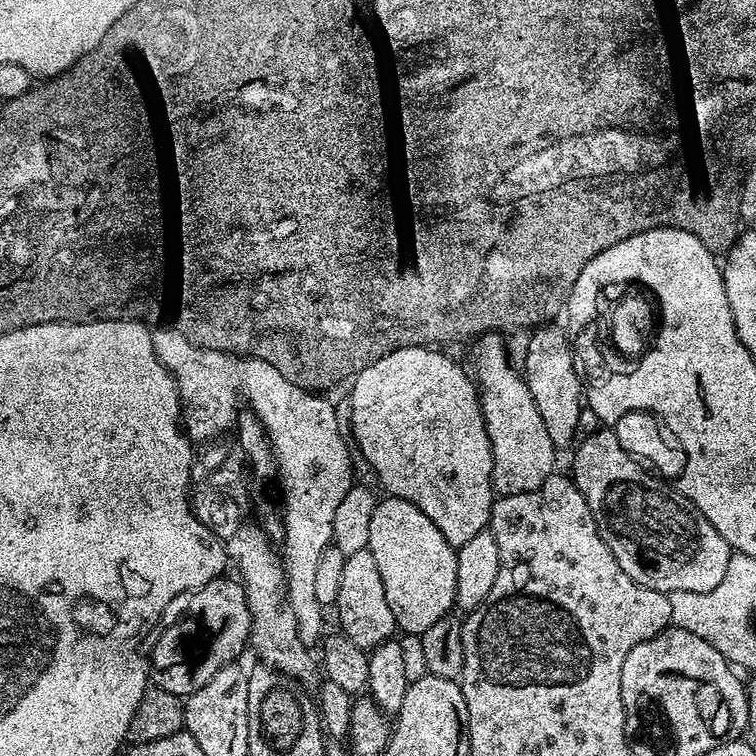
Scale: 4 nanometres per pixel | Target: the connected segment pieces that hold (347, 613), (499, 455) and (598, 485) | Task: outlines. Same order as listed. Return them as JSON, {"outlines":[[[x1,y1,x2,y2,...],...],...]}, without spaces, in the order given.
{"outlines":[[[367,548,344,557,342,583,338,586,334,611,340,619,339,631,359,648,371,650,397,635,396,619,390,610,390,602,386,602,386,590,382,590,382,577,378,574,374,554,370,554]],[[485,332,475,341,476,372,480,394,480,408,484,412,486,430,492,447,492,491,496,496,526,494,538,490,546,478,557,471,558,449,550,442,550,434,542,423,542,414,530,398,530,390,523,375,512,369,503,335]],[[601,426,594,434,583,437,575,448,571,479,576,481,578,490,586,498,586,506,590,506,600,537,606,546,610,546,610,554,618,558,618,566,622,566,622,570,626,570,634,582,665,594,678,590,705,592,714,590,714,586,722,582,726,566,734,555,733,549,729,548,722,534,710,526,708,519,671,483,665,482,659,475,651,476,652,472,640,460,627,453,611,427]]]}

